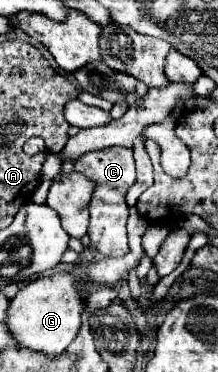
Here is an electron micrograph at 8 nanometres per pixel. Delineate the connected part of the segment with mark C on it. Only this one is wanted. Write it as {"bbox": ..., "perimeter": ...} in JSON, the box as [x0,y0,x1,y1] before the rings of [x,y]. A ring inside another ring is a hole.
{"bbox":[74,147,136,257],"perimeter":[[[110,147],[110,149],[86,153],[86,157],[80,157],[74,163],[74,171],[80,175],[86,175],[94,183],[94,193],[92,193],[92,199],[88,203],[88,211],[90,211],[88,235],[92,241],[92,249],[106,255],[106,257],[126,255],[130,251],[128,233],[126,233],[126,221],[128,221],[126,193],[136,181],[132,149]]]}

